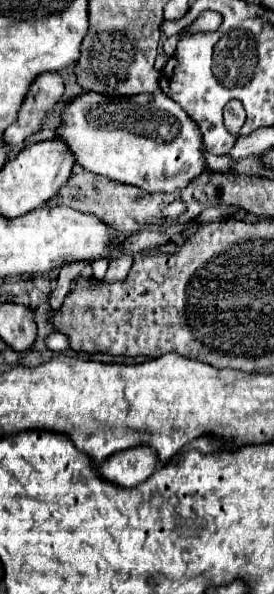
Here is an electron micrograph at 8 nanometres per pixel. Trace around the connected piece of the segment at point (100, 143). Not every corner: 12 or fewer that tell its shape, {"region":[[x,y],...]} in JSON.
{"region":[[161,91],[83,93],[57,135],[83,169],[147,191],[207,171]]}

